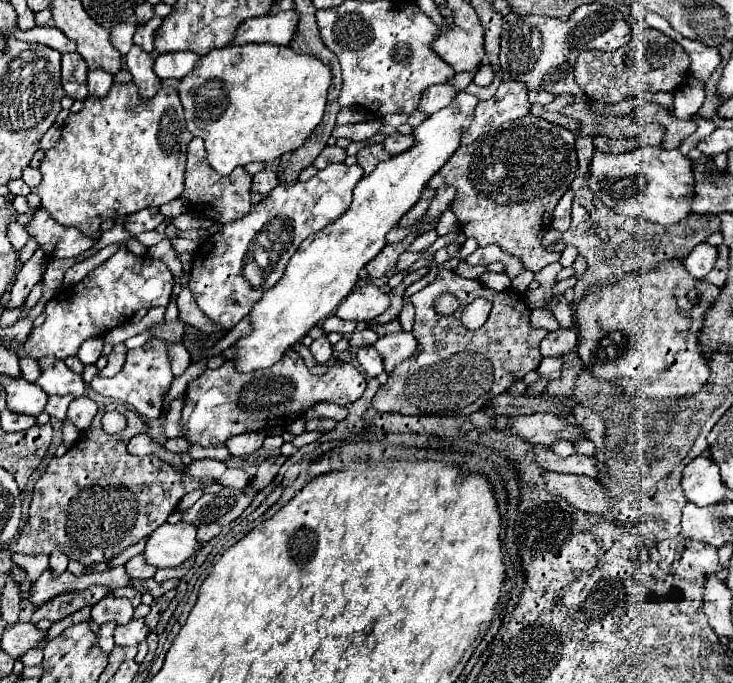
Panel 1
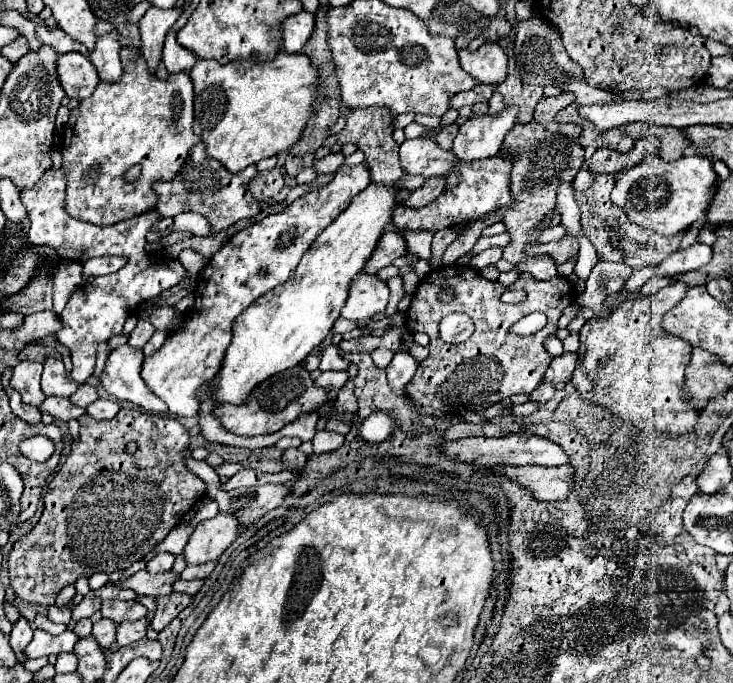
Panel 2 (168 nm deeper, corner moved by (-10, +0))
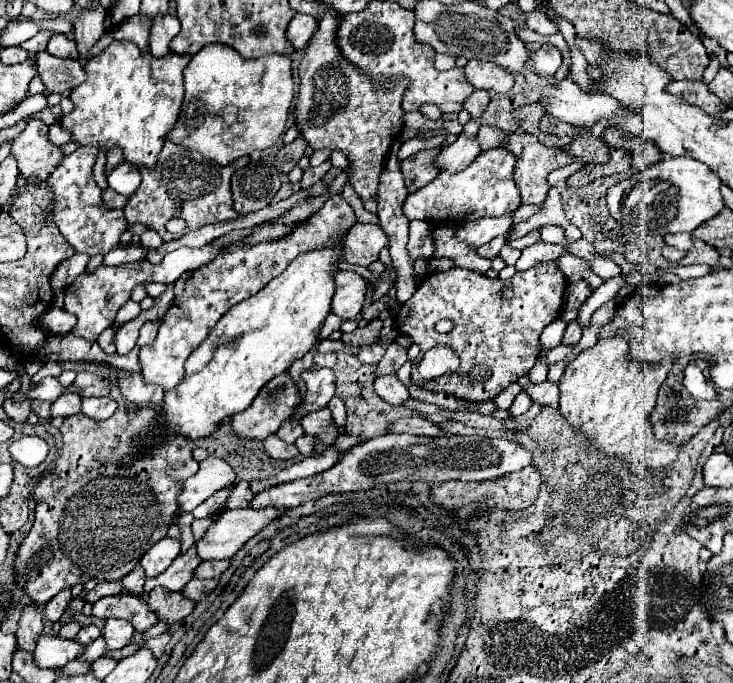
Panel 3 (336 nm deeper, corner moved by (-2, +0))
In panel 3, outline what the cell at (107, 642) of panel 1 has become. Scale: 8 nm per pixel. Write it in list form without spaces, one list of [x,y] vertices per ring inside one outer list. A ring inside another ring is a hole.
[[[83,626],[73,640],[79,642],[79,644],[89,644],[89,642],[93,642],[99,636],[101,636],[101,630],[97,626]]]

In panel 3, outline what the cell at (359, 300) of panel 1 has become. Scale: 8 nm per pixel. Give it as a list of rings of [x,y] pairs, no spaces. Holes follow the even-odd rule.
[[[339,272],[335,274],[335,286],[337,290],[331,302],[331,312],[343,320],[355,320],[367,296],[365,278],[355,272]]]

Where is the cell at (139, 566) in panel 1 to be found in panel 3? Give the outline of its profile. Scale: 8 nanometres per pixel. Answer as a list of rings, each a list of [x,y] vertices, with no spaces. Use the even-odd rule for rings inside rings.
[[[163,538],[151,546],[151,550],[141,558],[141,568],[147,576],[159,576],[167,570],[167,566],[179,556],[179,540]]]

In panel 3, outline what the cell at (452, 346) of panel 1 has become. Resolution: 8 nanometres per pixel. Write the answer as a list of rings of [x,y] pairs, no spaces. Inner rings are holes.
[[[543,262],[535,268],[529,268],[527,272],[517,272],[511,280],[487,278],[479,272],[465,270],[465,268],[431,272],[419,284],[417,292],[395,314],[395,322],[399,330],[403,334],[409,334],[413,342],[421,346],[421,352],[413,362],[411,384],[429,392],[453,394],[455,398],[463,398],[469,402],[493,400],[501,390],[517,382],[521,376],[525,376],[533,368],[537,360],[537,352],[539,352],[539,334],[547,324],[551,324],[553,320],[561,316],[565,288],[567,288],[565,276],[559,272],[555,262]],[[507,284],[515,288],[515,296],[511,300],[501,300],[497,292]],[[441,318],[451,318],[455,322],[455,330],[451,334],[435,332],[433,326]],[[437,344],[451,344],[455,352],[459,354],[461,364],[457,372],[445,374],[441,378],[425,380],[417,372],[417,366],[423,354]],[[467,376],[477,376],[477,378],[471,380]],[[475,380],[477,384],[473,384]]]

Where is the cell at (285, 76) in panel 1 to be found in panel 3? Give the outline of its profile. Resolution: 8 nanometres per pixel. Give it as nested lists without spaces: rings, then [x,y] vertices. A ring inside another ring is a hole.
[[[221,43],[207,44],[191,58],[189,66],[183,70],[183,76],[185,76],[185,100],[179,120],[169,134],[171,142],[197,150],[207,160],[227,166],[237,158],[247,156],[255,150],[271,148],[285,134],[285,124],[295,98],[291,58],[287,54],[265,54],[261,58],[245,60],[231,46]]]

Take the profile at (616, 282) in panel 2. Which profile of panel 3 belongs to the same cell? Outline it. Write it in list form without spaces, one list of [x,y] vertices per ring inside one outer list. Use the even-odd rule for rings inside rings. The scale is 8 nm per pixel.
[[[571,320],[567,324],[567,330],[563,334],[563,344],[577,344],[581,338],[581,326],[579,326],[579,320]]]

